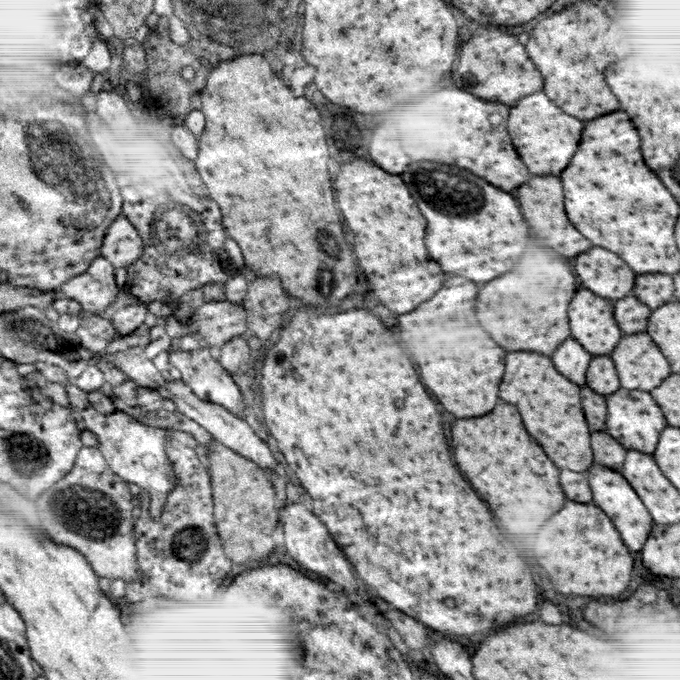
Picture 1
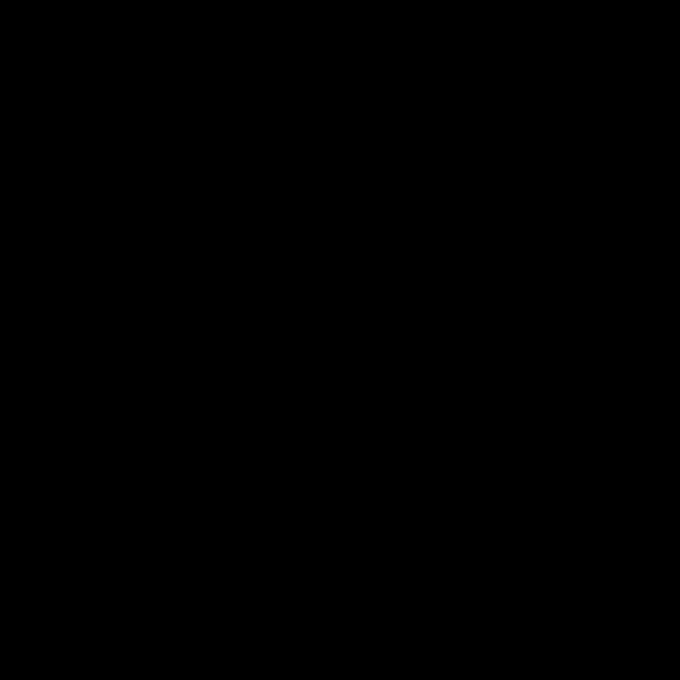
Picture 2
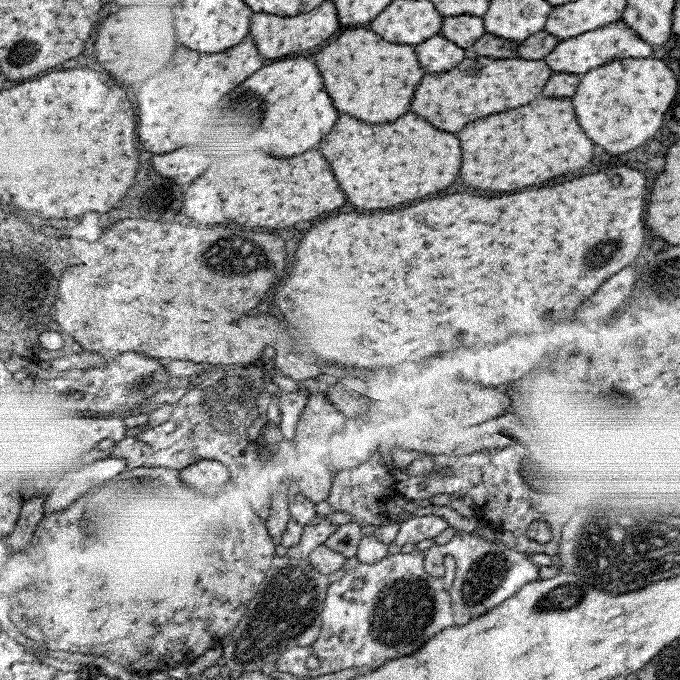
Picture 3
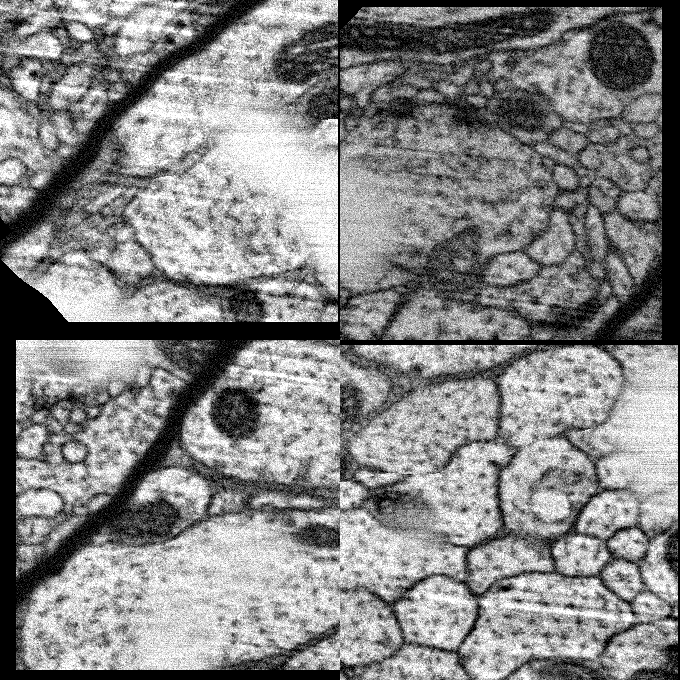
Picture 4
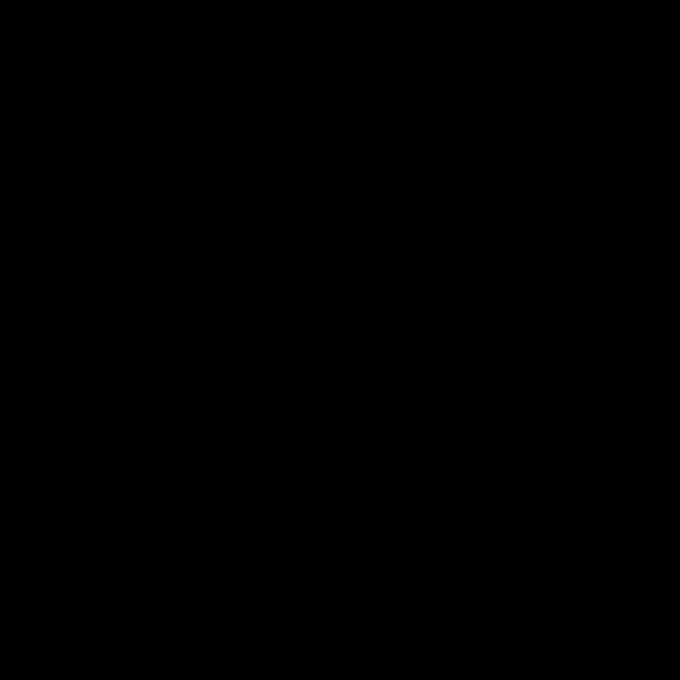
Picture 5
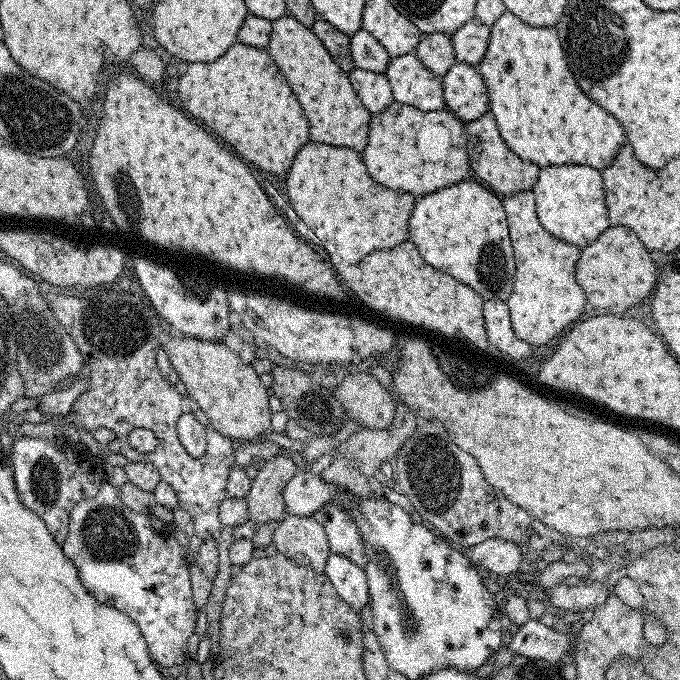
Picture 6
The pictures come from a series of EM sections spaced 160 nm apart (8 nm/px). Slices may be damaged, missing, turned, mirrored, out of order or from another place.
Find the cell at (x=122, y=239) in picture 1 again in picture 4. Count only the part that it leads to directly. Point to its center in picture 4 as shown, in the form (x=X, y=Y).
(x=508, y=270)

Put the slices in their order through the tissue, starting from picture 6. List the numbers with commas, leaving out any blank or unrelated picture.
6, 4, 3, 1

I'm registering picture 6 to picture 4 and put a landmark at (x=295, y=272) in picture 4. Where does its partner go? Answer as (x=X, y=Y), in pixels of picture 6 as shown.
(x=650, y=324)

